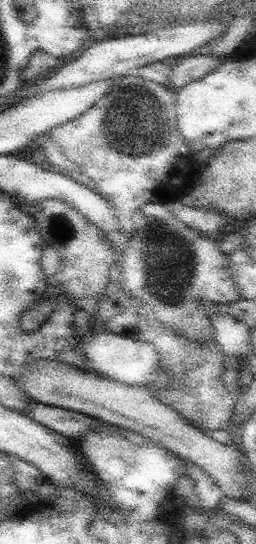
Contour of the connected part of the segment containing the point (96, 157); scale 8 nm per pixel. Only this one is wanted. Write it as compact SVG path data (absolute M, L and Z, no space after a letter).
M130 73L117 80L91 109L48 132L61 146L64 157L81 166L79 171L95 181L94 189L111 204L124 234L135 231L132 215L136 209L150 201L167 204L178 199L199 166L180 134L176 105L176 94L168 88Z

